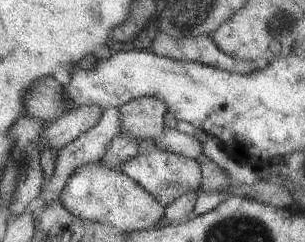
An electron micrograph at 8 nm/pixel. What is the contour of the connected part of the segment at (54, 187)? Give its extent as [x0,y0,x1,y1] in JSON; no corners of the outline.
[40,107,120,203]

